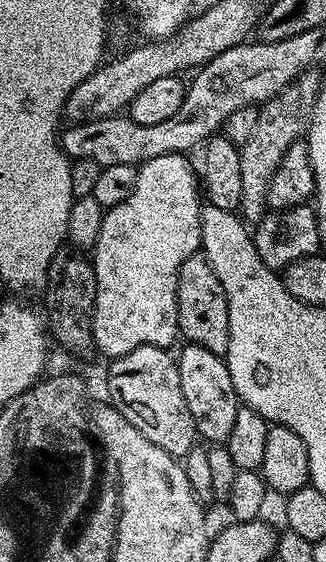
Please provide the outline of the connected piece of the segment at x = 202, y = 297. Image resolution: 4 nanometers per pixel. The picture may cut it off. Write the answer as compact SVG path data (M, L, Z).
M204 255L187 258L177 275L177 327L188 343L198 344L224 357L229 345L227 294L223 294L223 286L219 278L215 278L215 270L211 270Z

